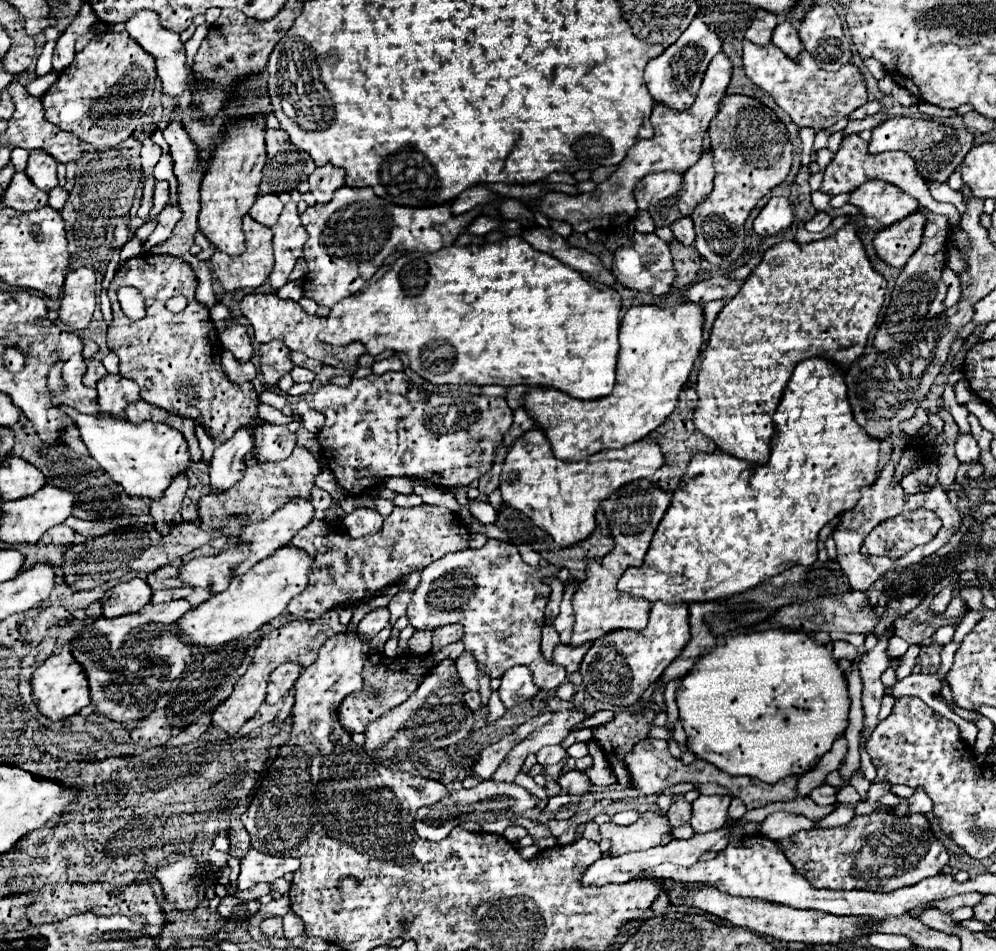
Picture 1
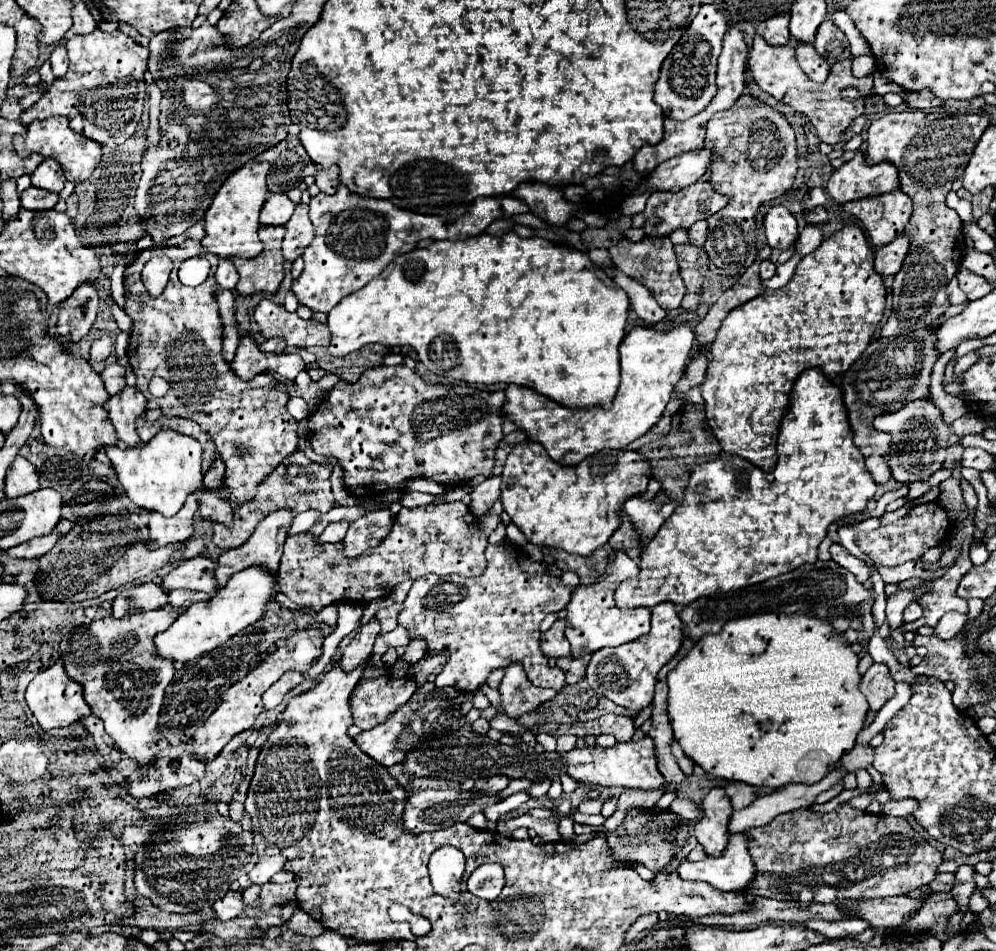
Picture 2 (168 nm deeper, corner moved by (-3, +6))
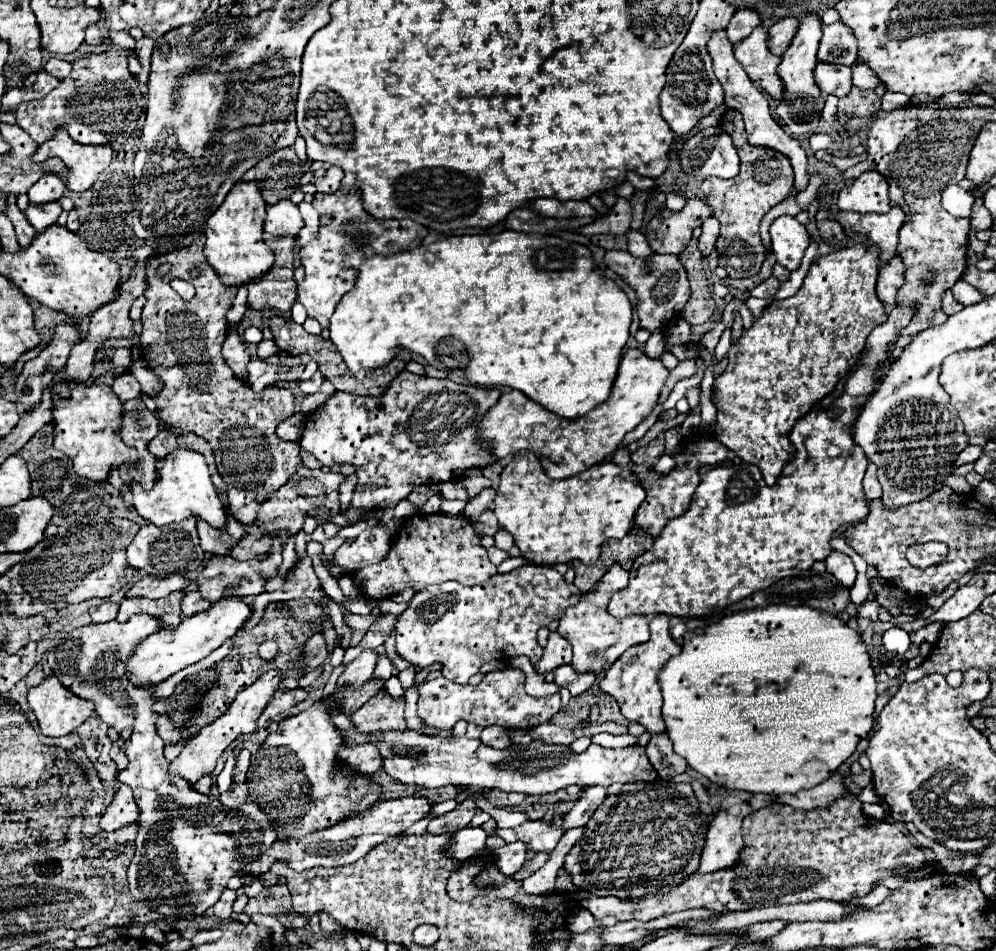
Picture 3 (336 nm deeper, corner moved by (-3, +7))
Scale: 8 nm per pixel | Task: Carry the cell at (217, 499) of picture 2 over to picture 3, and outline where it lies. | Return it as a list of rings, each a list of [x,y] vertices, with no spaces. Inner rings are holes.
[[[197,521],[199,531],[199,545],[205,553],[211,555],[229,555],[235,539],[225,529],[211,529],[205,521]]]

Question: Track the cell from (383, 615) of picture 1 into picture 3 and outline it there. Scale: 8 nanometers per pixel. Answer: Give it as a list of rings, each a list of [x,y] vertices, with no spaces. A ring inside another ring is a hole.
[[[371,649],[361,651],[361,655],[345,667],[337,685],[339,687],[349,687],[349,689],[359,689],[361,685],[365,685],[373,677],[375,663],[377,663],[377,655]]]

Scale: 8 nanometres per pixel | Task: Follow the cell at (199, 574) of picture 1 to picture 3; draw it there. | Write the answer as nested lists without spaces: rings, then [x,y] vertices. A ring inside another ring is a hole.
[[[169,573],[163,577],[143,577],[135,585],[129,587],[125,597],[147,597],[147,599],[163,599],[173,591],[183,591],[189,585],[187,579],[183,579],[177,573]]]

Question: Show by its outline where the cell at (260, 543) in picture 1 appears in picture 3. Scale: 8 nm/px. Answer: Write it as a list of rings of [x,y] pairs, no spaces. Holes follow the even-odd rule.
[[[273,541],[273,547],[267,555],[259,557],[259,563],[247,563],[247,561],[237,561],[233,557],[211,557],[197,577],[197,587],[203,599],[209,603],[217,603],[221,597],[255,597],[265,589],[265,581],[269,577],[277,577],[277,567],[281,565],[281,541]]]

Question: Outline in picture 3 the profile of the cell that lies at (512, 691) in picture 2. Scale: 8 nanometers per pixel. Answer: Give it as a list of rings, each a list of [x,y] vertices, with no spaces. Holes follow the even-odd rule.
[[[505,667],[505,669],[497,669],[491,671],[483,677],[483,681],[473,687],[473,685],[457,685],[453,681],[447,681],[445,677],[437,677],[431,681],[423,681],[419,687],[419,717],[425,725],[441,729],[441,731],[449,731],[455,727],[457,721],[471,721],[475,725],[481,727],[489,727],[489,725],[499,725],[503,729],[533,729],[541,723],[547,723],[559,709],[561,709],[561,697],[559,695],[549,695],[549,697],[531,697],[525,693],[525,673],[521,669],[515,667]]]

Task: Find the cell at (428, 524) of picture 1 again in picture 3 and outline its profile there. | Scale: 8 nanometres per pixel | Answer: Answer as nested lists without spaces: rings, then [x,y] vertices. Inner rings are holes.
[[[417,513],[401,523],[399,535],[393,541],[389,555],[381,563],[361,569],[353,581],[369,599],[385,599],[405,591],[407,587],[421,591],[427,585],[445,581],[475,585],[487,581],[495,573],[497,567],[489,561],[485,547],[481,547],[481,537],[473,531],[473,525],[465,517]]]

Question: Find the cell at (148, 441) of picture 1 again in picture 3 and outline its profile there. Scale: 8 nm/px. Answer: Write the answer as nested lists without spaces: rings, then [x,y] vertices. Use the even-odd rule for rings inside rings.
[[[177,449],[175,453],[171,453],[171,457],[165,457],[163,461],[159,461],[157,467],[159,467],[157,471],[161,473],[161,479],[155,483],[155,487],[151,491],[145,491],[139,483],[135,483],[133,491],[131,491],[133,505],[145,521],[149,521],[157,527],[163,527],[169,523],[177,523],[177,521],[195,517],[195,519],[207,521],[215,529],[225,529],[225,525],[227,525],[225,505],[219,503],[219,495],[211,483],[211,475],[209,475],[205,457],[201,453]]]

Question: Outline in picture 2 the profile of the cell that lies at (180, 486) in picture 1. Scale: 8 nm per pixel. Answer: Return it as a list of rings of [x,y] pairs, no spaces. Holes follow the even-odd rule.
[[[193,493],[187,496],[183,510],[179,510],[175,516],[167,518],[159,512],[151,512],[149,518],[149,542],[153,546],[165,546],[171,542],[185,542],[193,534],[193,516],[198,511],[201,493]]]

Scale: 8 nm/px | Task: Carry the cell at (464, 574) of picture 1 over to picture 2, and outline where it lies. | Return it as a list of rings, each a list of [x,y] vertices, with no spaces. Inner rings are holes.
[[[507,540],[489,544],[485,554],[487,568],[477,578],[463,578],[459,574],[427,574],[417,578],[405,598],[399,624],[407,628],[411,638],[423,638],[429,652],[443,648],[451,652],[443,672],[435,678],[439,688],[453,686],[461,692],[475,692],[493,670],[521,662],[535,686],[561,690],[565,674],[547,664],[541,652],[539,624],[549,612],[559,612],[567,606],[579,576],[565,572],[561,578],[555,578],[545,574],[541,564],[531,568],[525,564],[523,550]]]

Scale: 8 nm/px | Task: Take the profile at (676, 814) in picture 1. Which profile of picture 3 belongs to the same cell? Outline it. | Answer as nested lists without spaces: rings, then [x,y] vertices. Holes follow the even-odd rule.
[[[661,733],[659,737],[651,737],[645,751],[647,751],[647,757],[661,779],[675,777],[687,769],[687,761],[683,761],[683,757],[679,757],[673,751],[671,739],[665,733]]]

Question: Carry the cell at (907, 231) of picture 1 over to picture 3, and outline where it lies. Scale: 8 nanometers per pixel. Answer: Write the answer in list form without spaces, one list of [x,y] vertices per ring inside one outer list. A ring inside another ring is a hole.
[[[895,255],[881,271],[879,271],[879,279],[877,279],[877,295],[881,299],[881,303],[891,309],[893,305],[897,305],[895,295],[899,291],[899,287],[905,283],[903,279],[905,275],[905,265],[901,261],[899,255]]]

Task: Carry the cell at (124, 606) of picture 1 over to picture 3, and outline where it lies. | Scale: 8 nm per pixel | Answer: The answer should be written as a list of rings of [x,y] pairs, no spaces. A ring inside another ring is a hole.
[[[183,591],[171,593],[169,597],[157,599],[157,601],[145,599],[145,597],[123,599],[121,607],[119,607],[119,613],[117,613],[117,621],[125,623],[131,615],[147,613],[147,615],[151,615],[159,621],[161,629],[177,627],[181,623],[181,599],[183,599]]]

